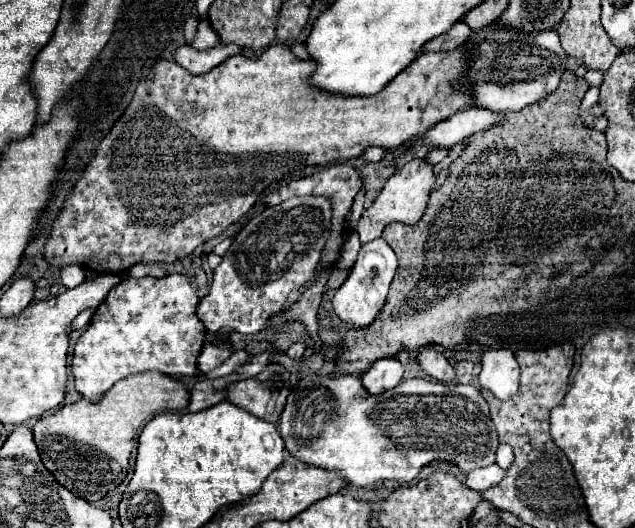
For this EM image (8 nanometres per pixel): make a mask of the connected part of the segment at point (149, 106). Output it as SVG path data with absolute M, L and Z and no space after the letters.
M282 44L270 46L260 58L248 58L248 56L242 56L242 54L230 56L220 66L216 66L214 70L210 70L202 76L192 76L182 66L178 66L176 62L162 60L152 70L152 78L146 78L138 84L130 106L126 108L122 118L114 124L110 134L100 142L94 160L90 162L84 176L78 180L78 184L70 192L70 196L66 198L64 210L60 212L60 216L54 222L52 236L46 240L46 248L44 248L46 260L52 266L78 264L84 270L90 270L90 272L96 272L96 274L126 272L134 264L140 264L140 262L144 262L144 264L150 264L150 262L172 264L180 258L190 256L196 246L200 246L206 240L210 240L210 238L218 236L220 232L224 232L232 222L236 222L242 214L246 214L250 210L250 206L258 200L258 196L270 184L278 182L286 174L302 170L306 166L328 164L332 160L334 162L344 162L344 160L350 160L350 158L358 158L370 146L380 146L384 150L394 150L394 148L406 146L412 140L418 140L420 136L424 136L424 132L428 132L436 124L448 120L454 112L474 106L472 104L474 98L472 98L470 84L466 80L460 80L460 78L466 78L466 50L464 48L456 48L452 52L422 52L420 60L416 60L416 64L412 64L412 68L408 68L408 72L400 72L400 76L396 76L396 80L388 82L388 86L384 90L380 90L378 94L374 94L374 96L344 96L344 94L332 94L332 92L320 90L320 88L310 84L310 76L314 72L316 72L316 64L312 60L298 60L290 52L290 48L282 46Z

